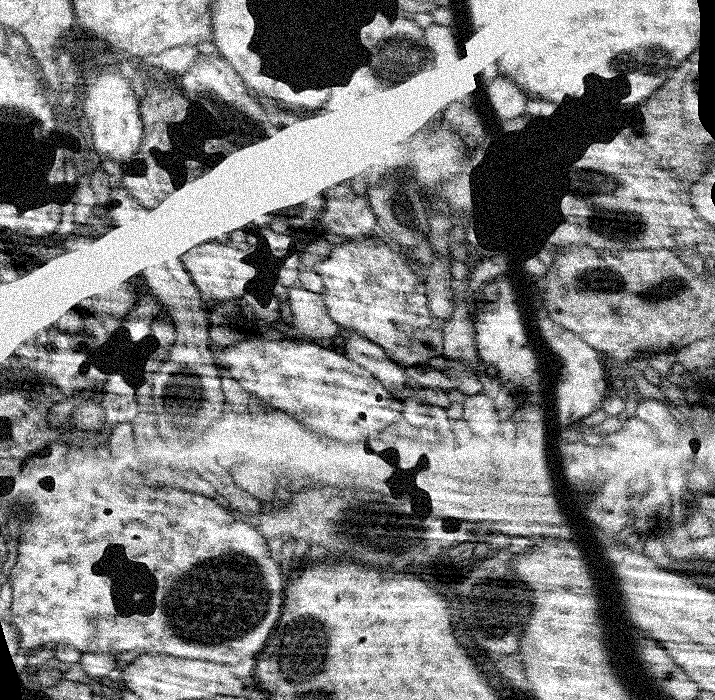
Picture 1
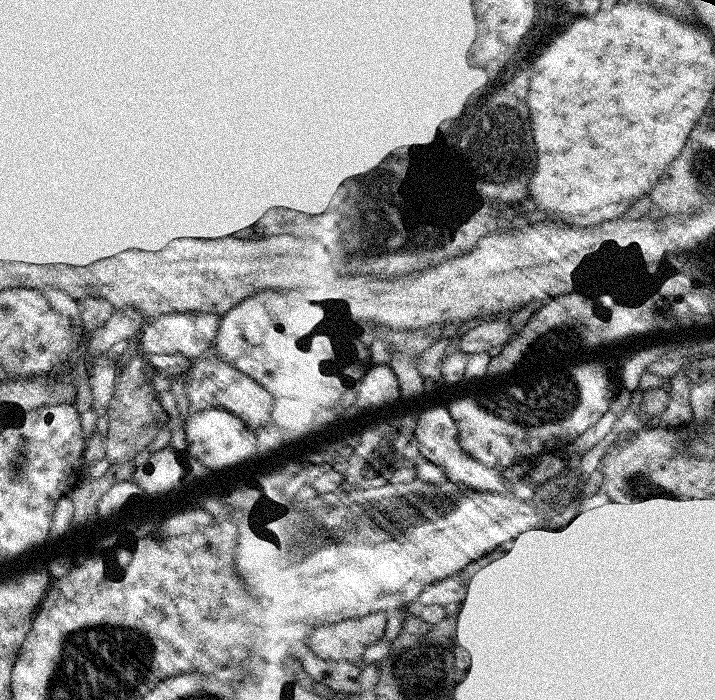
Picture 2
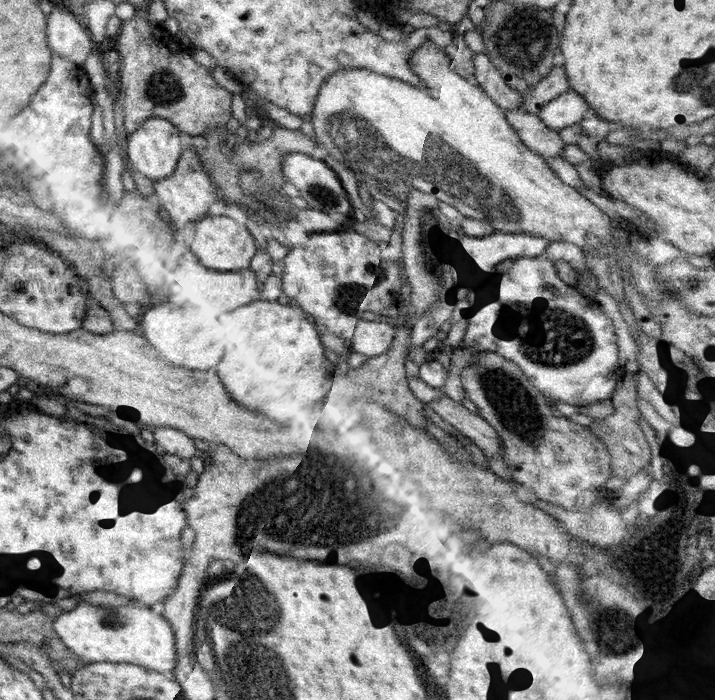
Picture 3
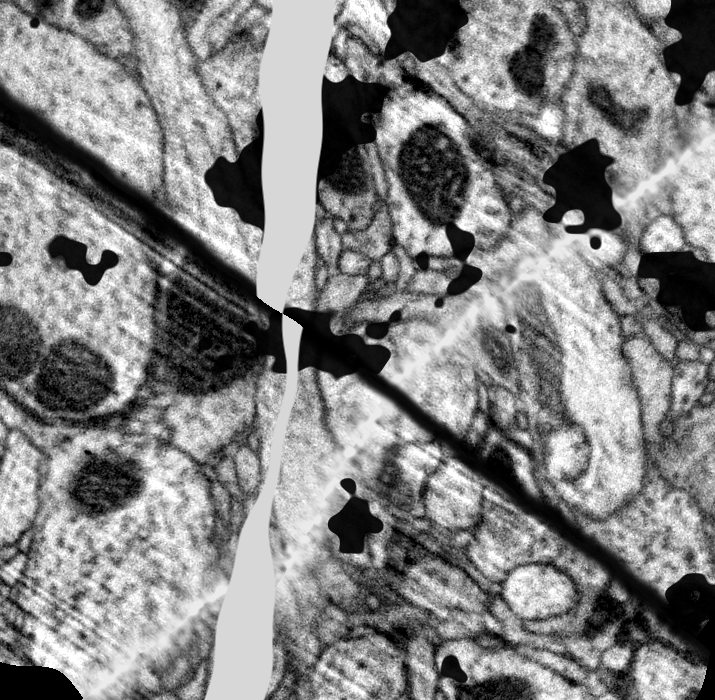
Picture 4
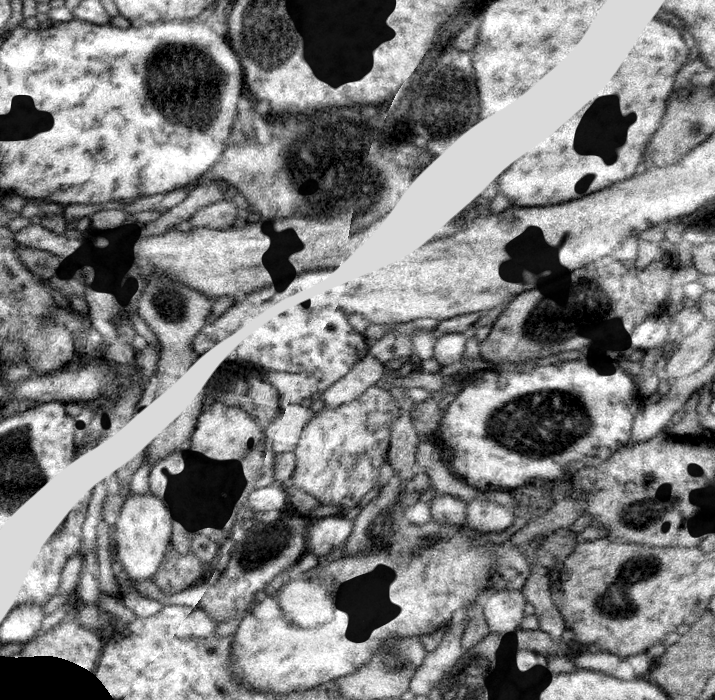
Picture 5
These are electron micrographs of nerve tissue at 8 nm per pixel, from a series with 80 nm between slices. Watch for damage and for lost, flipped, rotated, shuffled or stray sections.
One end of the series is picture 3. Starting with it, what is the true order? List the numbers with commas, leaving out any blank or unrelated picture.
3, 2, 4, 5, 1

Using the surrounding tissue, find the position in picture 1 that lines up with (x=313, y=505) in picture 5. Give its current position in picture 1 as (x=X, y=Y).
(x=339, y=244)

